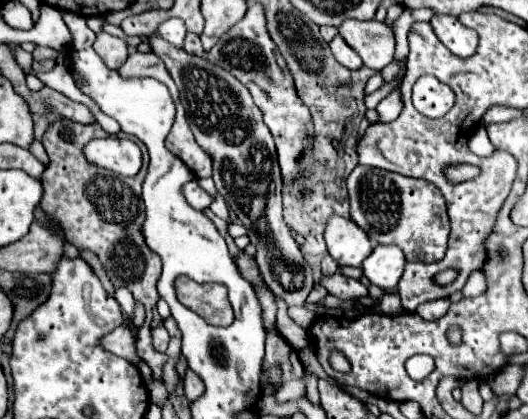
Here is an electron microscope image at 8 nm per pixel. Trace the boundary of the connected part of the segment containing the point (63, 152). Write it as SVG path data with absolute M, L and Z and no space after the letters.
M58 117L58 121L54 121L46 129L42 143L46 147L50 163L42 173L44 197L40 207L48 219L56 221L62 227L68 243L72 243L76 249L88 249L98 255L114 287L126 287L134 295L134 299L146 307L146 321L136 335L136 349L138 355L150 365L154 379L162 381L162 365L166 361L166 355L154 353L152 337L150 337L152 309L160 299L156 291L156 283L160 277L160 257L156 253L150 253L140 233L140 225L144 221L142 181L146 177L148 153L146 147L142 145L140 149L144 153L144 165L138 175L122 177L110 173L102 167L90 165L90 161L86 161L82 153L86 141L103 137L108 137L108 133L98 123L82 125L64 117Z

